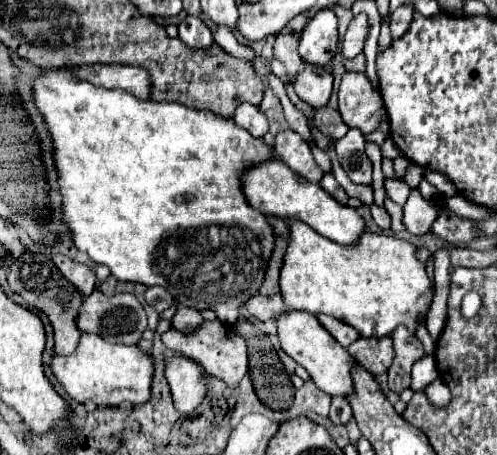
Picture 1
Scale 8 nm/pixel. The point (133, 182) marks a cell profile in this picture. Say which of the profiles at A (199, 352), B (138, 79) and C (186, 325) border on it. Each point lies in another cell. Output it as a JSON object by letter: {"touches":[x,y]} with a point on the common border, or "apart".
{"A":{"touches":[224,323]},"B":{"touches":[108,87]},"C":{"touches":[190,307]}}

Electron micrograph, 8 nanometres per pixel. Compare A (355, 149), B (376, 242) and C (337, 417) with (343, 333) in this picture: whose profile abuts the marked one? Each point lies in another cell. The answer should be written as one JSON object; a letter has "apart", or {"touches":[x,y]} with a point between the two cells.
{"A":"apart","B":{"touches":[341,321]},"C":"apart"}

